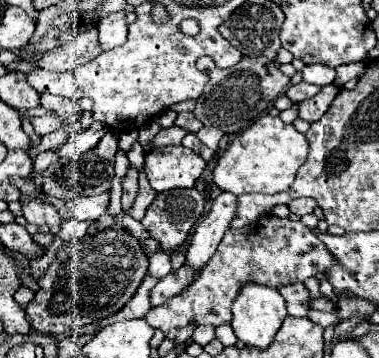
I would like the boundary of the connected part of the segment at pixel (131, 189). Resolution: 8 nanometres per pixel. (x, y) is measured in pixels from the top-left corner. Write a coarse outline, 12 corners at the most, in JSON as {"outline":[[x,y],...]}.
{"outline":[[129,166],[123,186],[123,212],[135,202],[137,196],[137,170]]}

